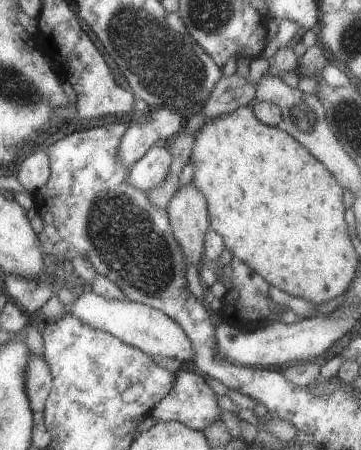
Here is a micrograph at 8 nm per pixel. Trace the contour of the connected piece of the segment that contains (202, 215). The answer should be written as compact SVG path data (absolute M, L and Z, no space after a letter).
M193 182L177 190L167 205L171 227L192 265L201 265L203 239L211 228L207 199Z

